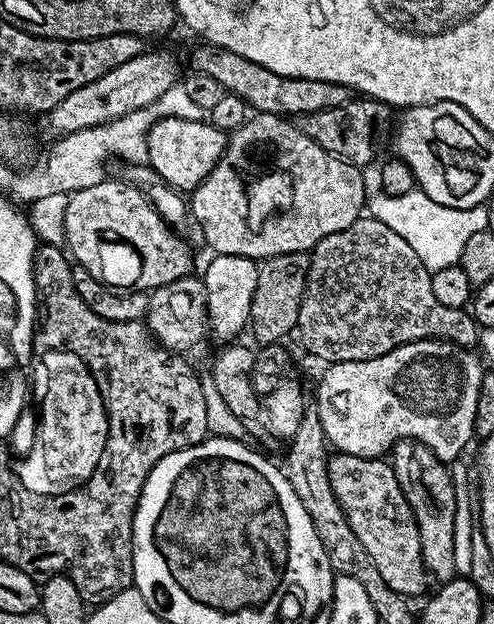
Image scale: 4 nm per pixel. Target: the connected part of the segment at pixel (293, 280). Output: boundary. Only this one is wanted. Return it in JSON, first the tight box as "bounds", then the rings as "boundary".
{"bounds":[248,251,309,345],"boundary":[[[303,251],[282,253],[263,260],[258,266],[258,285],[254,285],[254,301],[250,305],[248,321],[250,332],[257,339],[257,344],[267,345],[281,342],[297,330],[296,322],[300,312],[300,302],[308,280],[309,256]]]}

